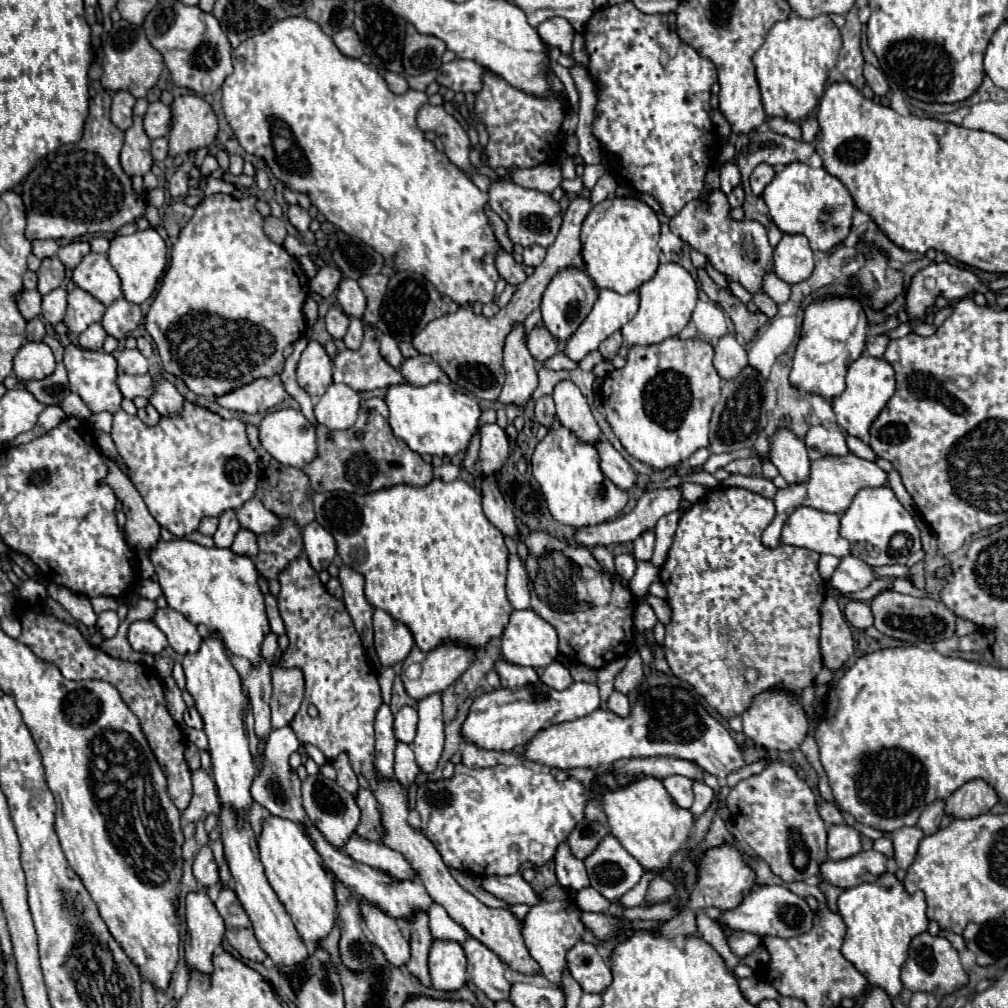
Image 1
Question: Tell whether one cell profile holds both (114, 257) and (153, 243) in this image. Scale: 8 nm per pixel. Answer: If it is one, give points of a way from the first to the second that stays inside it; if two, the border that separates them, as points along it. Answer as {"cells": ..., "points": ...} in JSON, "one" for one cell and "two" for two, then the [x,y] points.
{"cells":"one","points":[[150,246]]}

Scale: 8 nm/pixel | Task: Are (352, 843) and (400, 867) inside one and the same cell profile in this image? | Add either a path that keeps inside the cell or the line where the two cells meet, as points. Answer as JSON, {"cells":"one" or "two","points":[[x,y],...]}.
{"cells":"one","points":[[378,859]]}

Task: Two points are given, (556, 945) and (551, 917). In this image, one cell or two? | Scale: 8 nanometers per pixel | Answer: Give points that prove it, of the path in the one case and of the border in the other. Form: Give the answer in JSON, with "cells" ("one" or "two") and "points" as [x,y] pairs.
{"cells":"one","points":[[554,945]]}

